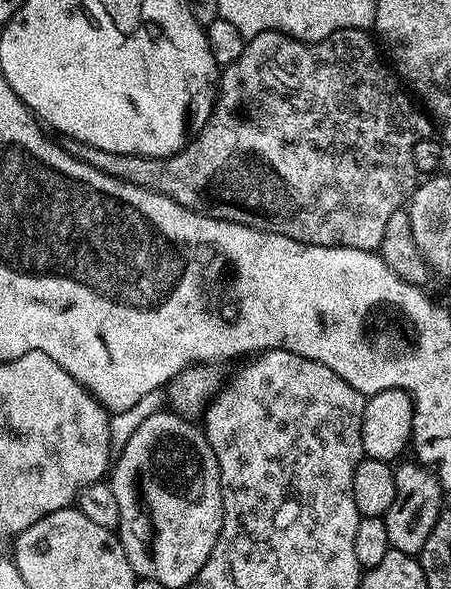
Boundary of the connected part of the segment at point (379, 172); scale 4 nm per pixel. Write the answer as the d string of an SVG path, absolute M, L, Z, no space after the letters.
M341 29L328 35L323 41L309 43L297 41L295 37L290 37L286 33L264 31L260 35L249 38L245 42L240 57L221 70L214 98L214 110L210 112L210 119L203 129L197 130L186 142L186 148L180 149L168 157L141 157L135 153L104 151L91 145L85 145L83 141L67 140L64 148L76 159L87 161L92 167L96 167L96 171L104 171L104 175L112 175L112 179L121 179L121 181L127 181L136 187L156 191L160 195L180 203L184 208L202 213L206 217L240 223L260 231L284 235L288 239L296 239L300 243L309 245L339 245L345 249L376 251L384 237L384 227L388 223L388 219L392 219L395 211L407 204L410 194L414 191L414 186L420 180L420 175L412 163L412 147L420 138L431 136L432 133L430 130L430 125L432 129L431 118L421 108L418 110L414 106L413 100L415 101L415 98L400 84L399 78L395 76L391 66L384 60L375 38L367 30Z

